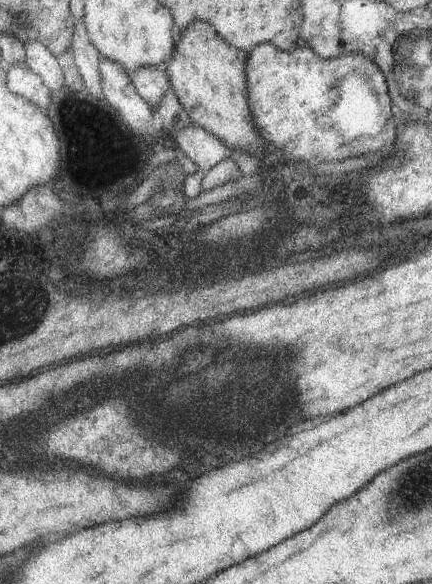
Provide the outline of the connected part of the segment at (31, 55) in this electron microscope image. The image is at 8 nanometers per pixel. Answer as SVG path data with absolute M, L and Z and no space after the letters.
M39 41L27 43L25 65L35 71L52 91L61 89L65 84L65 76L56 56Z

